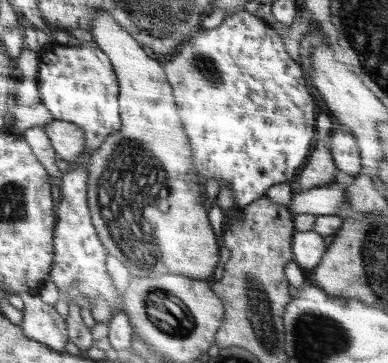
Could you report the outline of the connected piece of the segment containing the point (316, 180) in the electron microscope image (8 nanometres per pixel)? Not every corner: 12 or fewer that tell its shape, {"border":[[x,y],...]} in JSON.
{"border":[[319,139],[295,177],[302,191],[336,180],[329,143]]}

